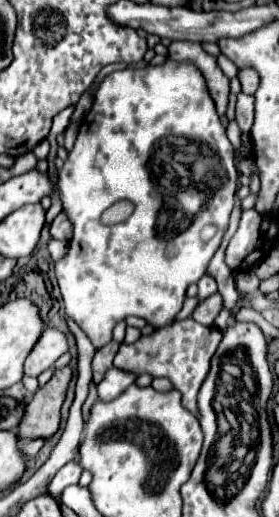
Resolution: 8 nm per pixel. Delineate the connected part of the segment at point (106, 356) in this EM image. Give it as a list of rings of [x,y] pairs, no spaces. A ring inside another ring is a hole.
[[[112,340],[96,351],[92,361],[93,380],[96,385],[101,382],[105,372],[113,366],[113,359],[119,347],[120,344]]]

